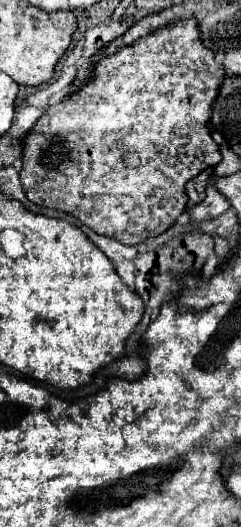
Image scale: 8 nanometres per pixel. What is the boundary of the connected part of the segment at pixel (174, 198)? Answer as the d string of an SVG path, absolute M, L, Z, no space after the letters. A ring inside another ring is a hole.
M175 20L175 24L167 24L167 28L159 28L149 32L145 38L137 40L135 44L119 48L115 54L105 56L93 72L93 78L83 84L79 90L73 94L65 96L61 102L51 106L33 126L33 130L25 136L23 140L23 170L21 170L21 186L25 190L25 196L47 208L63 210L79 218L83 224L91 226L97 234L107 234L115 236L121 244L139 244L149 236L163 234L169 226L175 224L179 214L187 206L187 194L185 194L185 184L195 178L199 172L203 172L207 166L215 166L215 152L219 146L211 138L211 132L207 128L207 122L211 118L211 104L215 96L219 94L219 84L223 84L225 68L223 64L217 64L215 54L209 52L209 48L199 40L199 24L195 20ZM41 186L49 186L49 192L41 190Z

